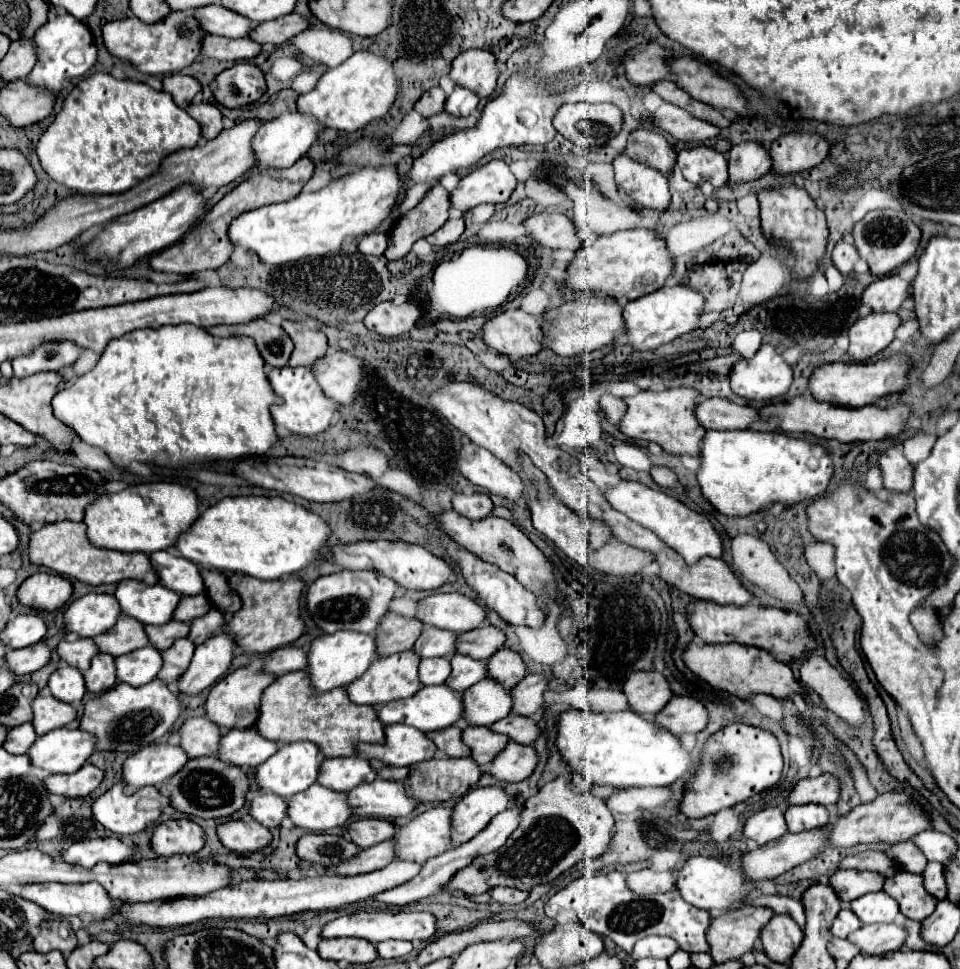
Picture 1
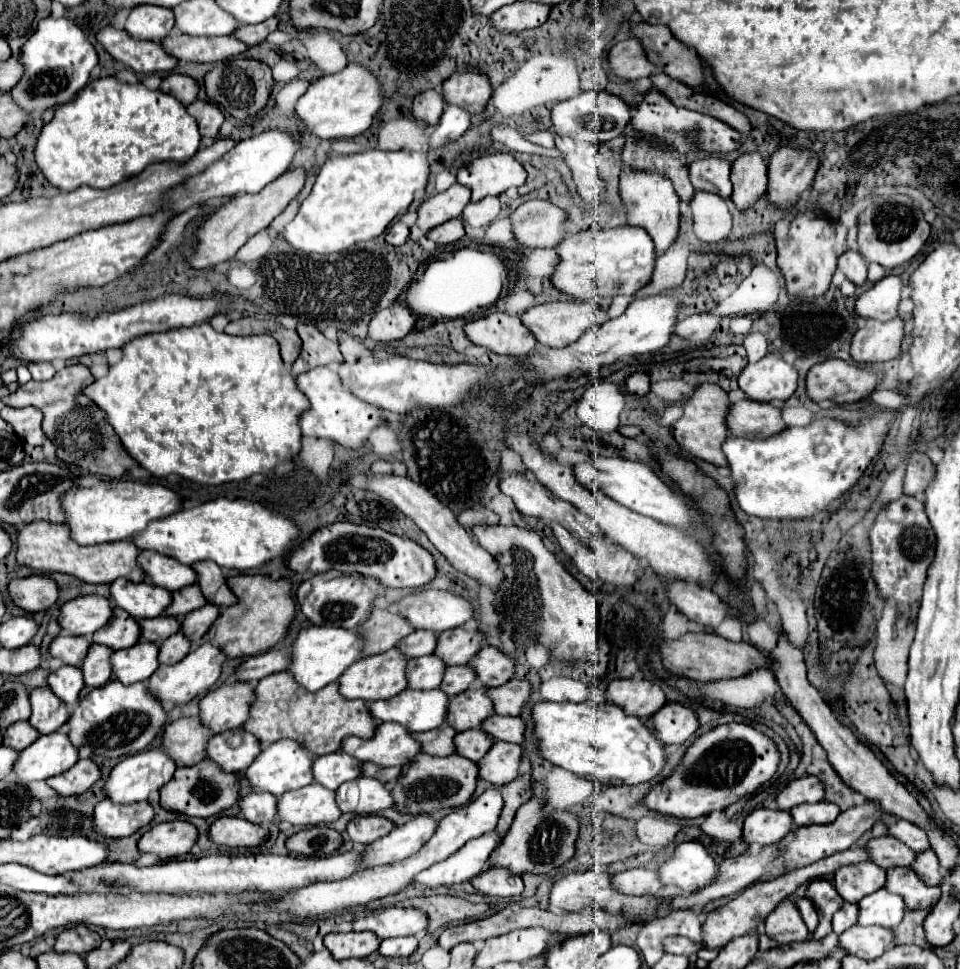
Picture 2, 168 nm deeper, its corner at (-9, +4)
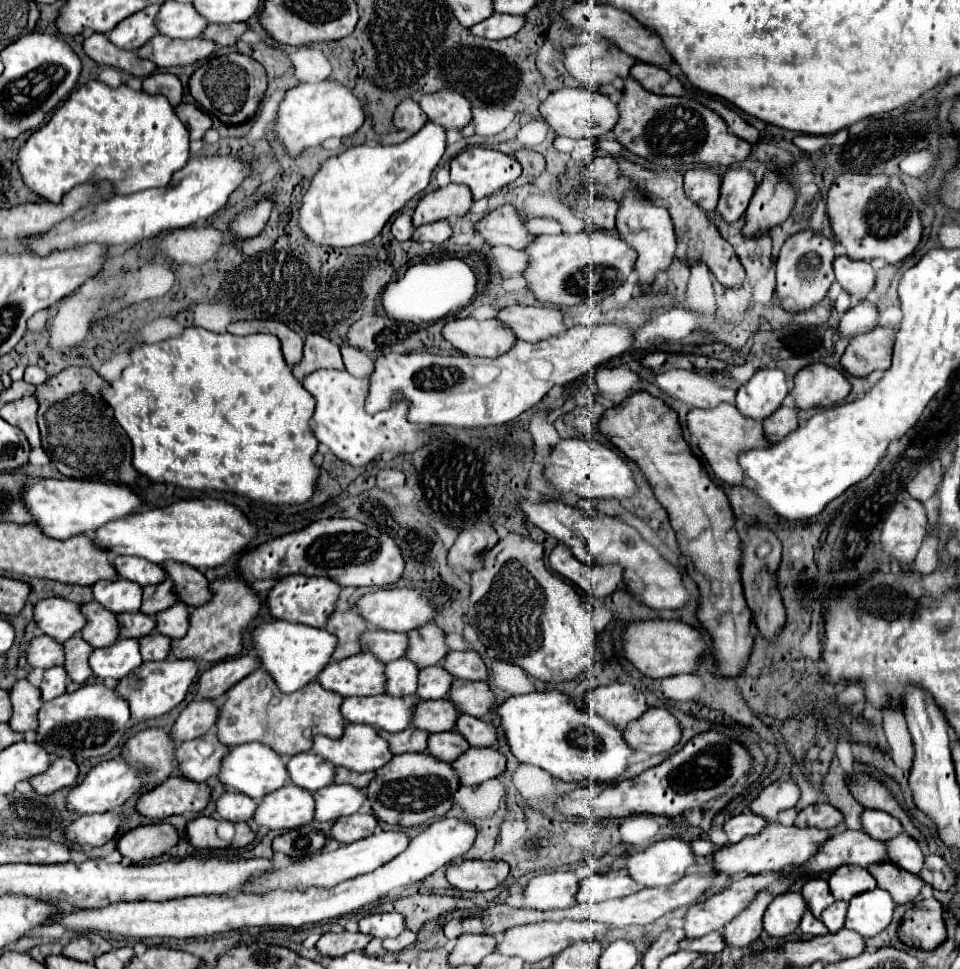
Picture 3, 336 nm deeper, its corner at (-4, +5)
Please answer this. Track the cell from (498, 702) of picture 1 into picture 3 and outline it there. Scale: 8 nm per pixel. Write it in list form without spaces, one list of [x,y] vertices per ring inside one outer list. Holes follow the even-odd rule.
[[[437,699],[437,701],[419,701],[415,707],[413,727],[425,729],[429,733],[453,731],[459,719],[459,709],[453,705],[451,699]]]

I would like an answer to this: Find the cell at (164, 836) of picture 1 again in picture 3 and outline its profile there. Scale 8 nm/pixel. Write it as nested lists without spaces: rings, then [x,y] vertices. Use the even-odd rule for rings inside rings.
[[[151,823],[151,825],[141,825],[137,829],[127,831],[119,839],[117,849],[129,861],[139,863],[139,861],[149,861],[149,859],[161,857],[169,849],[177,847],[177,843],[179,843],[179,835],[173,825]]]

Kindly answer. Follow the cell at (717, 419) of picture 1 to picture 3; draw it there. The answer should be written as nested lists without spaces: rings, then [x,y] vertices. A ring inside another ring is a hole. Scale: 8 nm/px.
[[[779,407],[775,413],[771,413],[767,419],[761,421],[763,423],[763,433],[767,437],[767,441],[773,445],[777,441],[781,441],[789,431],[793,431],[799,425],[797,419],[797,409],[791,407]]]

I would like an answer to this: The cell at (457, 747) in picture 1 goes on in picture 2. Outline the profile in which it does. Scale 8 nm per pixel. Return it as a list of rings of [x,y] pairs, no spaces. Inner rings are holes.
[[[442,724],[434,730],[426,730],[426,732],[416,732],[414,738],[420,744],[420,750],[430,754],[430,756],[450,756],[454,752],[454,728],[450,728],[448,724]]]

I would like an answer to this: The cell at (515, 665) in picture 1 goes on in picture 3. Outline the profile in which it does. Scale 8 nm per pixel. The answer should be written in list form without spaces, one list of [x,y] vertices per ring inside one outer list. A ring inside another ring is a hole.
[[[451,651],[445,657],[443,667],[453,671],[453,677],[467,681],[485,681],[489,677],[489,669],[477,651]]]

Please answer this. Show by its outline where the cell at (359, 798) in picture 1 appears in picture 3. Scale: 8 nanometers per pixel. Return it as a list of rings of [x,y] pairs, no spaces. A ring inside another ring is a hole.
[[[329,785],[313,793],[315,797],[315,819],[317,821],[331,821],[343,815],[353,815],[361,809],[367,795],[363,789],[353,785]]]

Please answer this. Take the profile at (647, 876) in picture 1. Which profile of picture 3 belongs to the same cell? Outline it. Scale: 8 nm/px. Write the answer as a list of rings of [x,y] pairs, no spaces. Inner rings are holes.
[[[593,875],[581,881],[577,899],[579,903],[599,903],[605,899],[615,899],[615,897],[627,897],[641,891],[637,883],[629,875]]]

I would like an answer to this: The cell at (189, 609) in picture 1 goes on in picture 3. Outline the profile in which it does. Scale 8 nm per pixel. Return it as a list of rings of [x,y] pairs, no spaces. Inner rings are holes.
[[[165,579],[165,583],[153,585],[153,587],[143,587],[143,605],[141,605],[141,613],[155,617],[159,611],[165,611],[169,607],[173,607],[179,601],[173,581]]]

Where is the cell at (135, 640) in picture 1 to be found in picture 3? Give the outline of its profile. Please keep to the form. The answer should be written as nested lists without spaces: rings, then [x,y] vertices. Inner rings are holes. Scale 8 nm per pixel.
[[[91,601],[83,605],[83,611],[89,619],[85,625],[85,631],[81,637],[91,645],[91,647],[111,647],[119,639],[119,625],[117,625],[117,615],[101,607],[101,603]]]

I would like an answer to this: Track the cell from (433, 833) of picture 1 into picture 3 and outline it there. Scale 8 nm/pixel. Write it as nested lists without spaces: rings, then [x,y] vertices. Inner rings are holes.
[[[377,831],[371,837],[359,839],[351,845],[341,845],[337,851],[311,855],[311,857],[305,857],[303,861],[297,861],[289,867],[281,867],[279,871],[273,871],[273,875],[269,879],[257,879],[257,883],[249,883],[249,887],[245,887],[245,893],[265,893],[271,889],[299,889],[299,891],[303,891],[305,887],[311,887],[311,885],[333,887],[345,879],[353,879],[361,873],[375,871],[383,863],[387,863],[393,857],[397,857],[399,853],[403,853],[409,847],[409,843],[411,843],[411,839],[403,831]]]

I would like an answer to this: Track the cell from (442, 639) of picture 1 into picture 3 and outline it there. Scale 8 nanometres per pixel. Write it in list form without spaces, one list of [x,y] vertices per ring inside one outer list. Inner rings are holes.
[[[367,631],[361,641],[365,643],[365,651],[377,655],[381,661],[389,663],[395,659],[403,659],[409,649],[409,639],[405,633],[395,631]]]

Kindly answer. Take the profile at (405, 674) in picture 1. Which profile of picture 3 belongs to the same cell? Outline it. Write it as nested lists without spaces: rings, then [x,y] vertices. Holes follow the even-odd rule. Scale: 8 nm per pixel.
[[[361,653],[343,661],[333,661],[319,675],[321,687],[341,697],[385,693],[385,663],[373,653]]]

